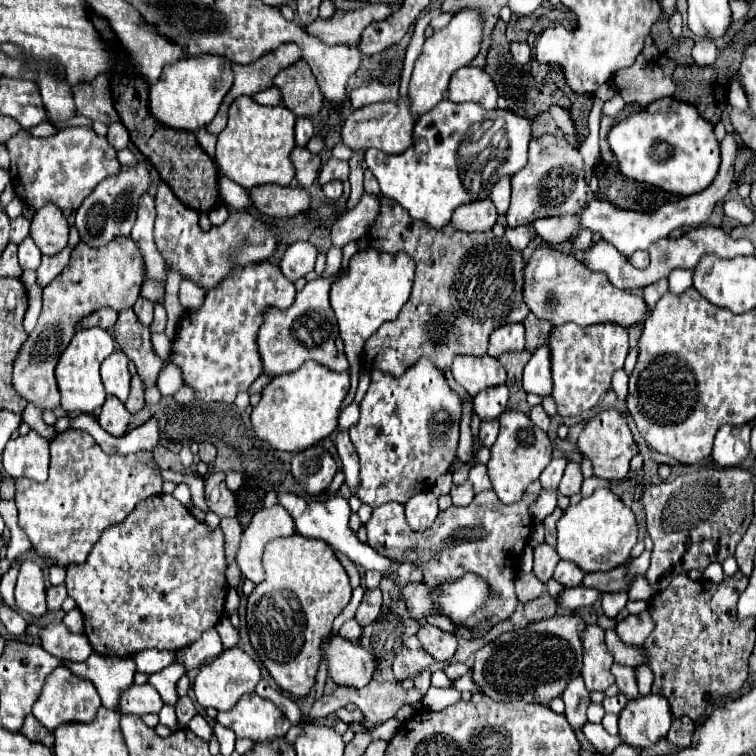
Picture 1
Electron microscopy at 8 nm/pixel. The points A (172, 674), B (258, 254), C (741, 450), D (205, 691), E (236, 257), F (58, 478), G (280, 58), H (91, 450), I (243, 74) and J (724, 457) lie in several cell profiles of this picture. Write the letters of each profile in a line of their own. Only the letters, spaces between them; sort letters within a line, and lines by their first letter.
A
B E
C J
D
F H
G I

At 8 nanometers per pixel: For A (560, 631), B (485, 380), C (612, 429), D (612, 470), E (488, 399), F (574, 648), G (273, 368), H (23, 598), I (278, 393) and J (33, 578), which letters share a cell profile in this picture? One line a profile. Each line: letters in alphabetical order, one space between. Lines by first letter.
A F
B
C D
E
G
H J
I

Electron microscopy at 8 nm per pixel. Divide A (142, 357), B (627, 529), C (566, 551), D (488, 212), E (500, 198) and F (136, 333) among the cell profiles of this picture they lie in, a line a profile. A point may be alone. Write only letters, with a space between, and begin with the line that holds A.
A F
B C
D
E

